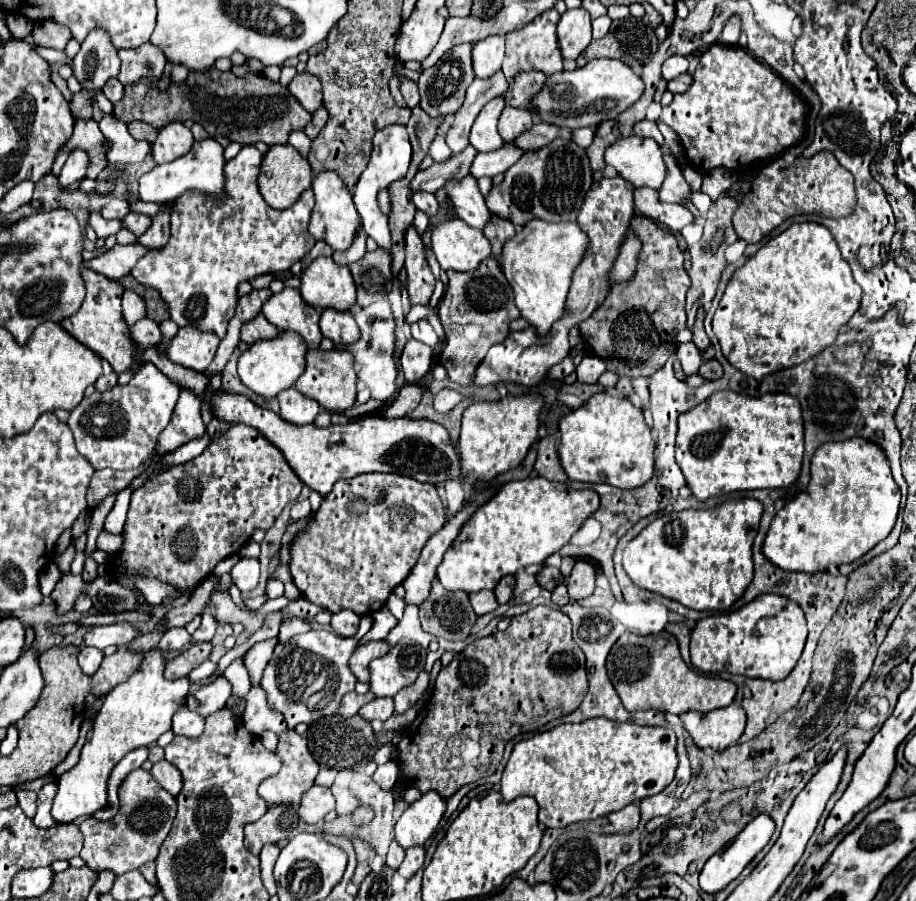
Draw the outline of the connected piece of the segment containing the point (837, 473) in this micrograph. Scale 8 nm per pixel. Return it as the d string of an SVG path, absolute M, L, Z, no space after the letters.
M859 436L843 442L827 442L813 454L809 486L775 514L763 542L763 554L775 566L791 572L821 572L829 564L841 566L855 562L893 530L899 512L899 500L899 486L891 476L883 450L875 446L875 442L863 440Z

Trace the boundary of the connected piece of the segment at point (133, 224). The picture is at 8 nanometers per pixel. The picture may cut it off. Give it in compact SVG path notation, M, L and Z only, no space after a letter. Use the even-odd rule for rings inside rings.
M129 214L127 218L121 220L122 227L133 232L137 237L143 234L143 230L147 230L151 226L151 220L147 216L141 214Z

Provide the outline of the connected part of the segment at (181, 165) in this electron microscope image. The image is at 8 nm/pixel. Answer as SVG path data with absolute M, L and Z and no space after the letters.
M209 136L201 142L195 142L191 146L191 150L187 154L183 154L183 158L163 164L163 166L155 166L151 172L141 176L139 198L145 202L157 202L157 204L173 202L185 190L199 190L205 194L219 196L219 194L223 194L223 164L225 164L223 146L215 138Z

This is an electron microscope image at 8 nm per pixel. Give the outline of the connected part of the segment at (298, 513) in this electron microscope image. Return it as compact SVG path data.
M299 500L299 502L295 502L293 508L291 508L291 520L305 518L309 512L311 512L311 504L309 504L309 500Z

